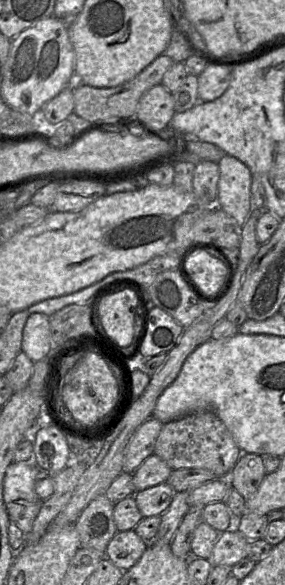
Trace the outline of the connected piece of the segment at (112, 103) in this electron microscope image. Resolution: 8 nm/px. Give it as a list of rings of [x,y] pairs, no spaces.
[[[167,55],[158,56],[151,64],[133,79],[110,88],[91,87],[82,85],[73,90],[74,113],[88,122],[107,120],[121,116],[136,115],[137,107],[142,96],[153,86],[161,84],[162,78],[174,61]]]

